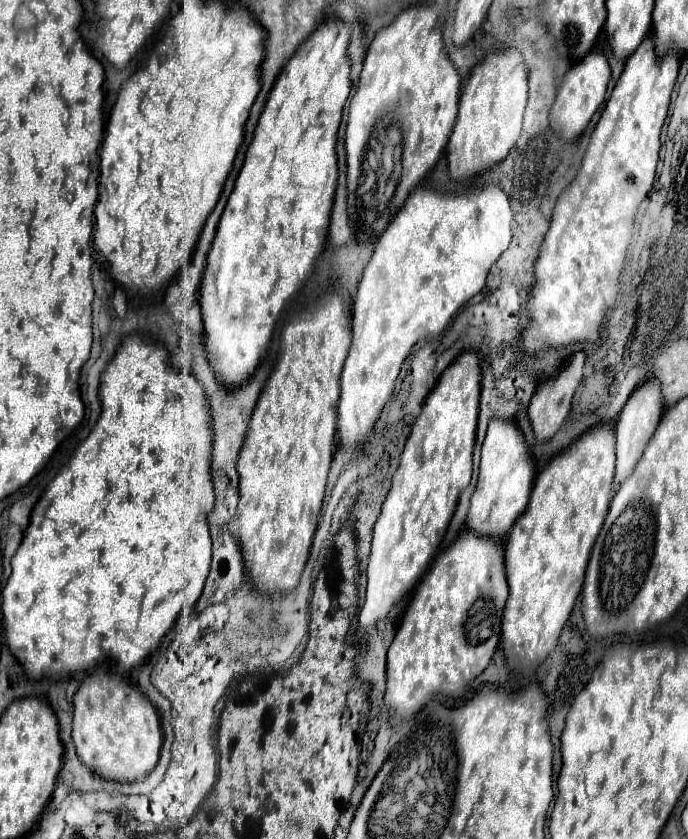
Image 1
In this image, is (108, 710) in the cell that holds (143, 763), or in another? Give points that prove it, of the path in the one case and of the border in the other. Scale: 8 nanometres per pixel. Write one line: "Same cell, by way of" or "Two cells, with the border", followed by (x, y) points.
Same cell, by way of (141, 763), (130, 742)

